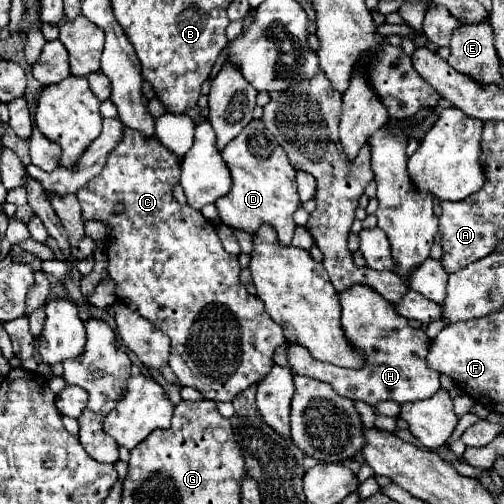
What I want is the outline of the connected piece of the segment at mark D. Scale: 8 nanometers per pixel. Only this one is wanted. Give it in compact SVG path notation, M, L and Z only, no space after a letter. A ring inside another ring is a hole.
M251 120L243 132L225 146L221 156L229 166L233 188L227 196L215 202L219 220L233 230L243 230L249 234L257 234L263 224L269 224L277 232L277 242L289 246L295 232L293 212L301 204L297 196L295 168L289 164L287 154L277 140L267 132L265 124L261 120Z

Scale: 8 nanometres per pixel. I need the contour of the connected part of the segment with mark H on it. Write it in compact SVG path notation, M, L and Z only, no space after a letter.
M357 284L339 294L343 316L341 324L345 330L347 340L365 350L367 362L359 370L345 370L327 362L317 362L309 356L309 352L301 346L289 346L287 358L291 364L291 370L295 374L305 374L309 378L327 382L333 386L333 390L345 398L351 400L363 400L367 404L377 404L383 400L393 400L399 404L405 402L417 402L431 398L437 390L441 390L439 374L427 366L427 350L429 350L429 338L423 330L413 330L405 318L401 318L385 298L379 294L373 294L369 286Z

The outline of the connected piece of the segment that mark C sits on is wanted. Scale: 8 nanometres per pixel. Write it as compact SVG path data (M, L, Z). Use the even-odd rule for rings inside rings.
M125 128L123 140L109 154L101 174L91 178L77 192L77 198L83 210L83 220L101 220L107 224L109 276L117 282L117 298L171 338L169 366L179 384L199 390L205 400L233 402L241 390L247 390L251 384L259 384L261 378L265 378L265 372L273 366L275 348L283 344L285 338L281 326L265 314L261 298L249 296L241 284L239 260L223 250L215 226L205 220L201 212L191 212L189 208L183 210L173 198L171 188L179 182L179 174L179 160L157 138L147 140L137 130ZM117 204L125 206L123 214L113 214ZM203 310L205 322L197 322Z

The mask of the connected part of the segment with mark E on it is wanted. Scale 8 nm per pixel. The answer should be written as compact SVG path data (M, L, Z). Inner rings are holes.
M461 24L451 38L449 64L477 84L501 86L501 66L493 46L493 28L483 24Z

